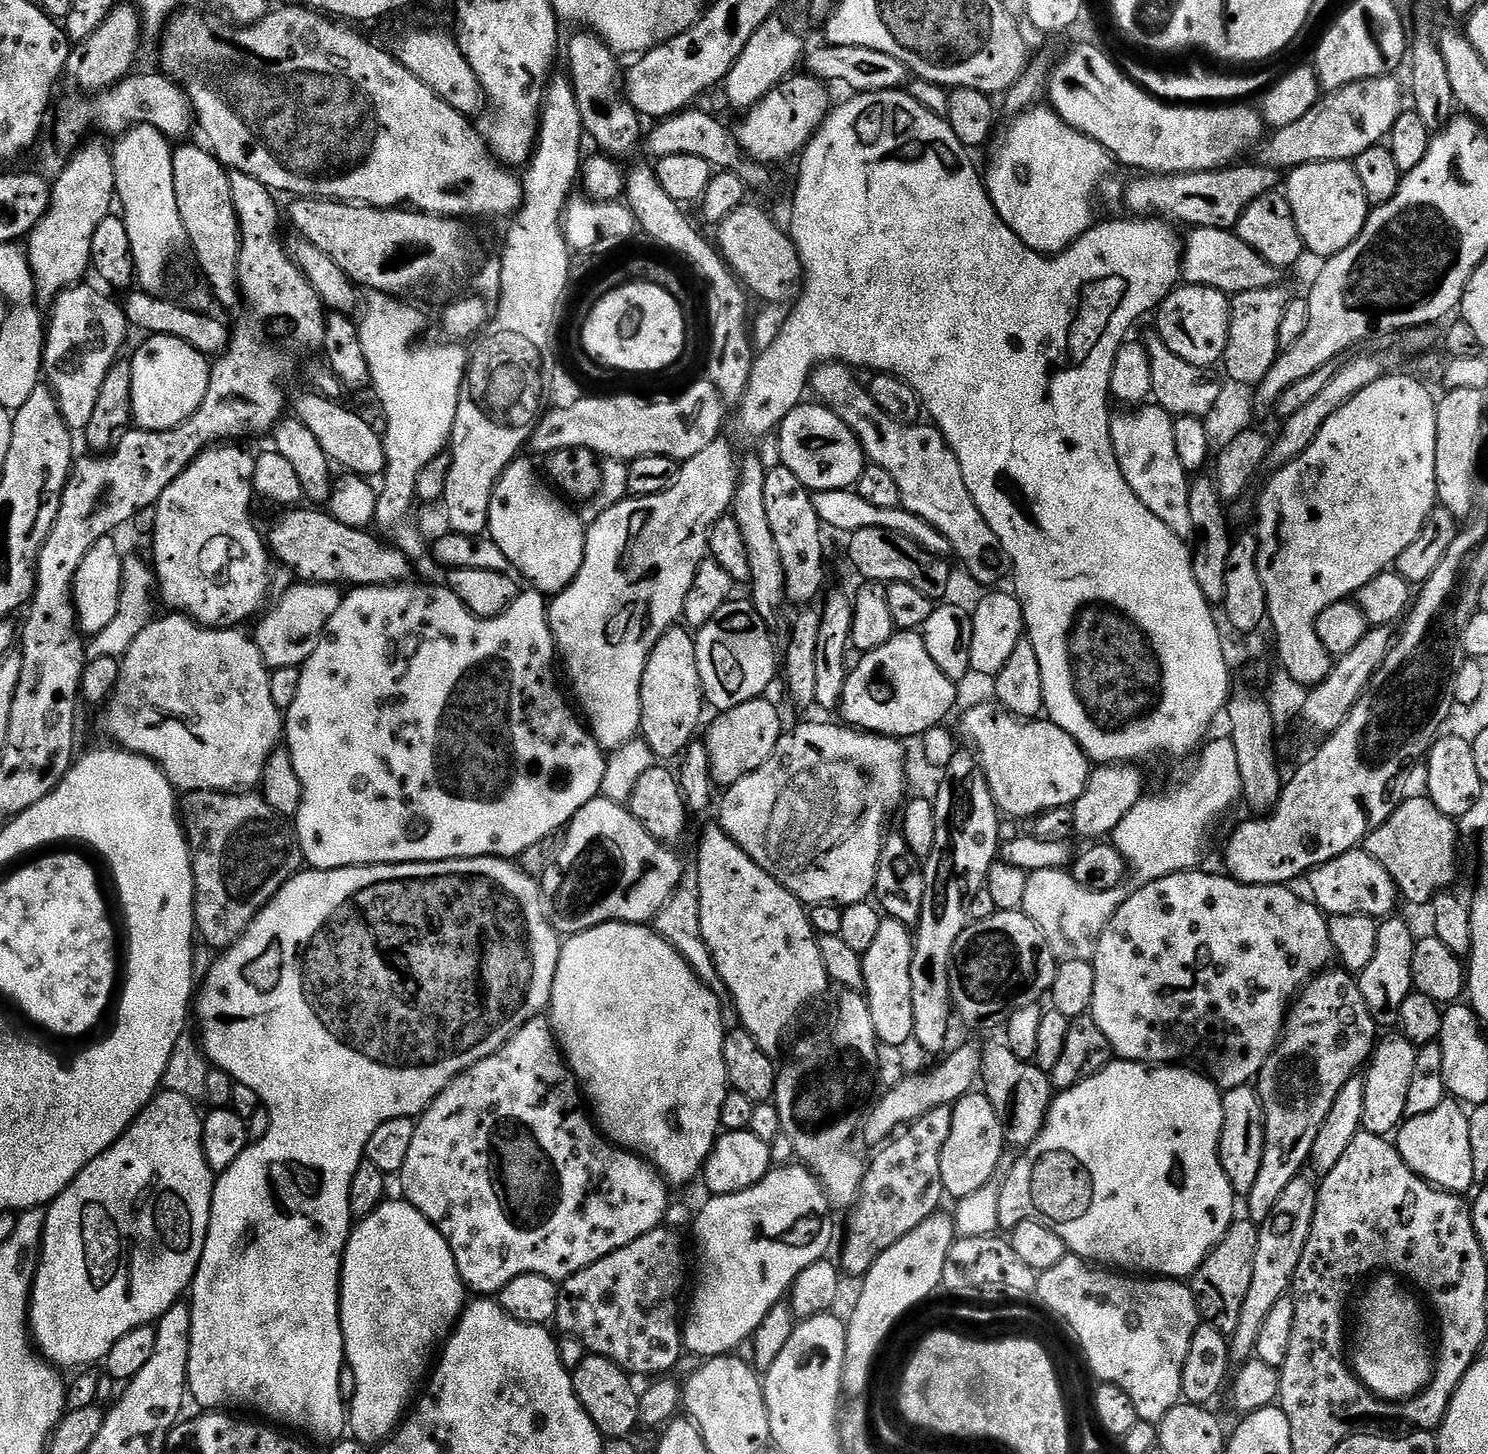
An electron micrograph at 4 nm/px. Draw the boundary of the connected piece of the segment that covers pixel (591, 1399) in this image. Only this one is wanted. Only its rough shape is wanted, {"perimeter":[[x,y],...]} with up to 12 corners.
{"perimeter":[[610,1358],[571,1369],[586,1414],[605,1438],[640,1424],[640,1392]]}

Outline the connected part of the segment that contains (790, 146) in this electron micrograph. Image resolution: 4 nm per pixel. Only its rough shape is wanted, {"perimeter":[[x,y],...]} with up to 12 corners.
{"perimeter":[[793,74],[739,117],[745,157],[799,157],[828,116],[825,81]]}

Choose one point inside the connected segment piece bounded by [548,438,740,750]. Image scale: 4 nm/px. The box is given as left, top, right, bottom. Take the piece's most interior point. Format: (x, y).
(640, 556)

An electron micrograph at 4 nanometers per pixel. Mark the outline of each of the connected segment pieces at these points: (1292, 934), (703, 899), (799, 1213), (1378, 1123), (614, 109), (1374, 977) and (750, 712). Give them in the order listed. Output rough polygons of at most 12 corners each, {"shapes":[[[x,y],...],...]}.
{"shapes":[[[1282,884],[1137,887],[1090,963],[1121,1060],[1245,1087],[1333,963]],[[719,826],[696,850],[708,955],[779,1057],[827,988],[809,909]],[[800,1162],[694,1216],[700,1277],[682,1324],[735,1353],[832,1244]],[[1399,1034],[1372,1049],[1363,1131],[1404,1123],[1417,1051]],[[591,30],[567,37],[584,130],[605,156],[641,145],[617,53]],[[1404,920],[1378,927],[1360,993],[1377,1025],[1395,1025],[1414,990],[1416,940]],[[768,698],[719,713],[706,747],[717,785],[774,754],[780,712]]]}

